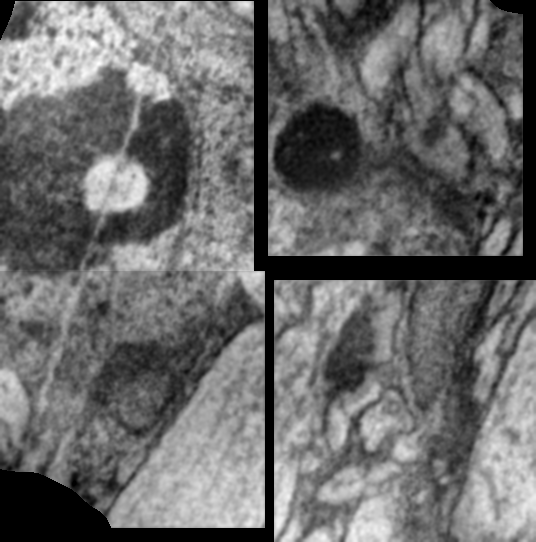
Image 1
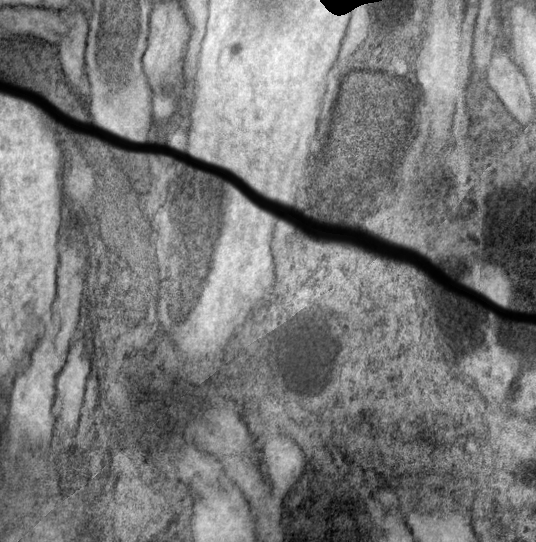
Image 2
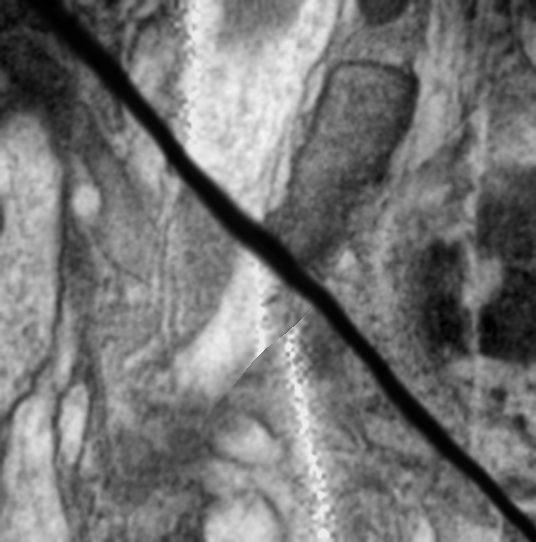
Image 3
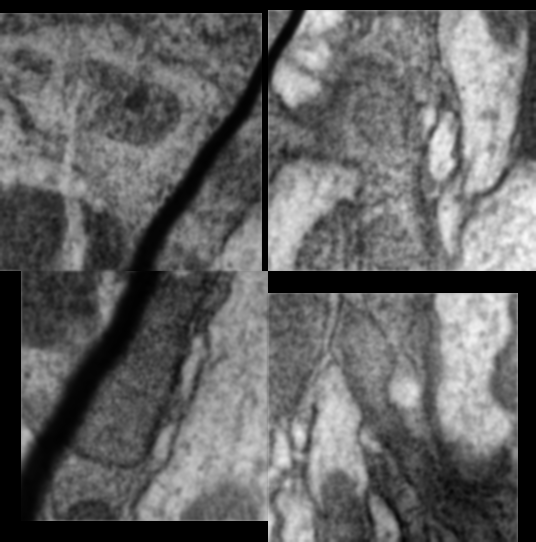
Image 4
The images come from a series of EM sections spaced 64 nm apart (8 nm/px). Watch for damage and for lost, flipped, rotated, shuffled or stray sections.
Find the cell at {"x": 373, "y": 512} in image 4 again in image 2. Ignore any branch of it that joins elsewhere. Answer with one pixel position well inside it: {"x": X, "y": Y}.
{"x": 72, "y": 47}

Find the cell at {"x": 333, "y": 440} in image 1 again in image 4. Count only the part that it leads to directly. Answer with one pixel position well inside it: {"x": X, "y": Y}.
{"x": 280, "y": 457}

